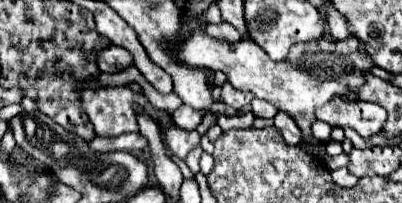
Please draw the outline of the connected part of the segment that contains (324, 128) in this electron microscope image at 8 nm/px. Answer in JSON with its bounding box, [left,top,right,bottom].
[311,121,331,141]

